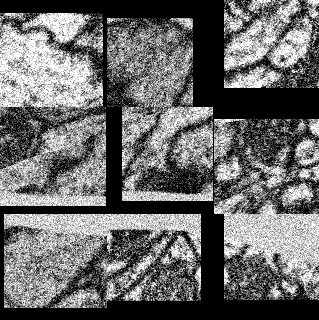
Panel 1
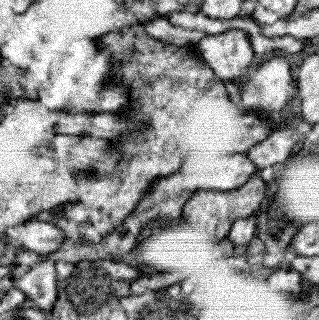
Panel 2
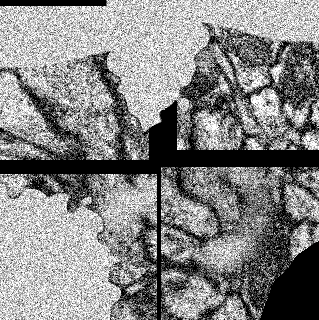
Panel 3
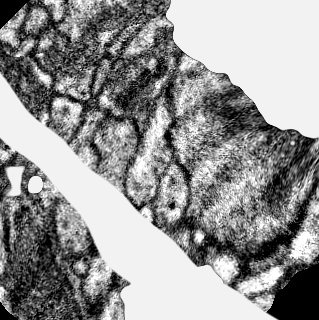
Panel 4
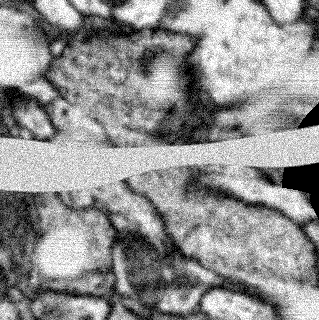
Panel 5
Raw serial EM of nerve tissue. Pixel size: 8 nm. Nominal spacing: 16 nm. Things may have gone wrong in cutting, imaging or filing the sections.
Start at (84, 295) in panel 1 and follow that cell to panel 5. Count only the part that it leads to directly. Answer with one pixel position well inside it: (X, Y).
(232, 306)

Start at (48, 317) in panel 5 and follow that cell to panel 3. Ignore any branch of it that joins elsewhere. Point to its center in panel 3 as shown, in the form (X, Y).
(267, 112)

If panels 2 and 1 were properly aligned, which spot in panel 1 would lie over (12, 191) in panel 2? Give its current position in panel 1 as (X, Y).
(35, 269)

